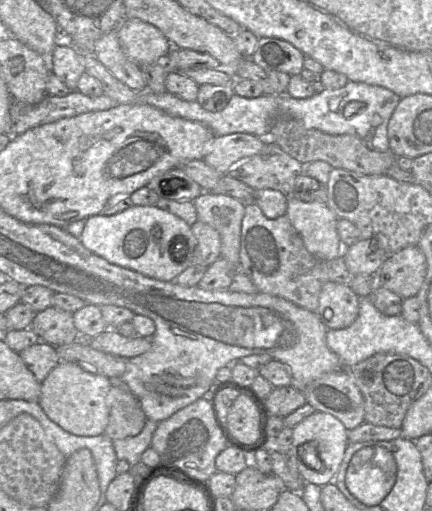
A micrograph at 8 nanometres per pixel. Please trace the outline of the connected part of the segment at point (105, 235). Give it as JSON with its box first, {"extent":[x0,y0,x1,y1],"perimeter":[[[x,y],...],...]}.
{"extent":[79,205,195,281],"perimeter":[[[132,205],[129,208],[123,210],[122,212],[116,213],[114,215],[97,214],[97,215],[88,217],[85,221],[85,225],[84,225],[81,236],[79,237],[79,240],[83,244],[83,246],[86,247],[88,250],[90,250],[92,253],[104,258],[105,260],[107,260],[112,264],[137,271],[145,276],[158,279],[161,281],[172,281],[180,273],[182,273],[188,266],[192,265],[192,255],[195,253],[194,246],[192,251],[186,250],[186,248],[183,248],[184,249],[183,255],[181,255],[179,258],[174,257],[174,255],[172,254],[172,249],[174,246],[178,245],[178,240],[186,240],[187,232],[190,232],[190,231],[191,231],[191,226],[188,225],[183,219],[179,218],[178,216],[166,210],[159,208],[156,205],[150,205],[150,206]]]}

